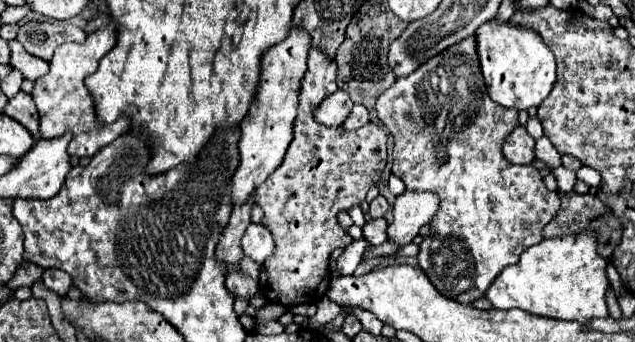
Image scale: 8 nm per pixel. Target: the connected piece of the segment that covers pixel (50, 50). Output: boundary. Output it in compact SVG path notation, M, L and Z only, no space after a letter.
M24 21L20 23L16 39L34 57L50 61L56 47L68 41L82 43L86 39L86 33L66 21Z

